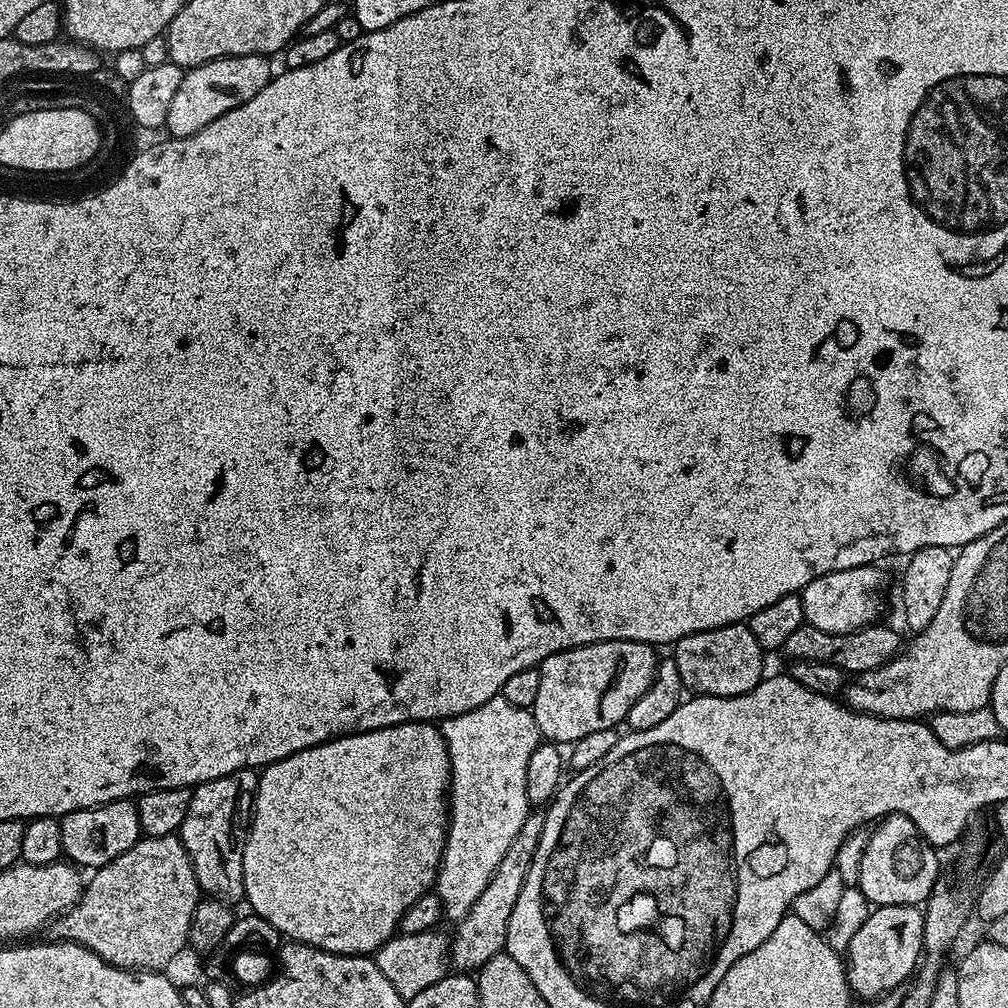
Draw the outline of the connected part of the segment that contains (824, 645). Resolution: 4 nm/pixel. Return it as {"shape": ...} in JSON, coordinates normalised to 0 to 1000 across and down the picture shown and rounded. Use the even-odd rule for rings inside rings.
{"shape":[[[866,617],[849,627],[823,629],[816,625],[809,624],[808,621],[799,618],[784,633],[780,633],[776,647],[783,651],[783,656],[803,655],[804,657],[815,658],[821,656],[831,662],[838,669],[852,669],[859,665],[867,665],[885,654],[894,646],[895,635],[885,623],[876,623],[873,617]]]}

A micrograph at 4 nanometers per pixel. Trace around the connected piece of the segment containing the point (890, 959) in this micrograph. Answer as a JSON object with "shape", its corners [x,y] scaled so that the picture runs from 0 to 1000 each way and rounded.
{"shape":[[[907,897],[866,900],[847,931],[840,934],[839,940],[842,981],[849,986],[854,984],[860,990],[884,985],[881,984],[884,980],[891,979],[893,975],[896,977],[910,963],[915,951],[917,906]]]}

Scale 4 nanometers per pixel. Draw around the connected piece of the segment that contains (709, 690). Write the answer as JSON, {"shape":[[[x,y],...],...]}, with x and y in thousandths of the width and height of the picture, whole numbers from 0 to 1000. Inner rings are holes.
{"shape":[[[721,619],[708,625],[700,625],[692,629],[678,631],[669,640],[669,654],[673,661],[673,669],[677,669],[677,677],[684,688],[695,690],[735,690],[759,674],[758,651],[759,644],[755,643],[752,633],[744,629],[738,619]]]}

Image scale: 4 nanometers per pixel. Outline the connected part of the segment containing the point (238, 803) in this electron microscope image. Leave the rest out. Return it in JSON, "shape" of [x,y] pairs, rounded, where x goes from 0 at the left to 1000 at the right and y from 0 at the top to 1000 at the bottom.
{"shape":[[[241,762],[190,783],[188,804],[185,804],[177,828],[190,856],[198,884],[207,890],[234,895],[242,888],[240,851],[242,837],[246,834],[255,773],[251,763]]]}

